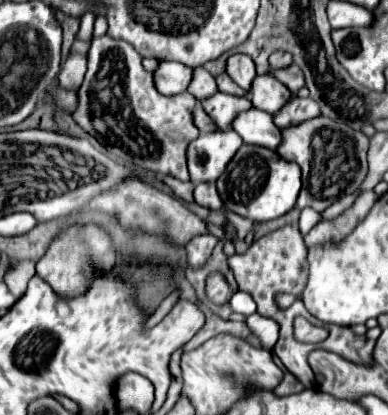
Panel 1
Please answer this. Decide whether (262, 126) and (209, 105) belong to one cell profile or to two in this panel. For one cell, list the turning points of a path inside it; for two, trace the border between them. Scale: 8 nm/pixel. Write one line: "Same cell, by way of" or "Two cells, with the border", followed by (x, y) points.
Two cells, with the border (231, 129), (231, 125), (233, 125), (234, 118), (237, 118), (237, 115), (239, 113), (242, 113), (244, 110), (249, 110), (253, 107)

